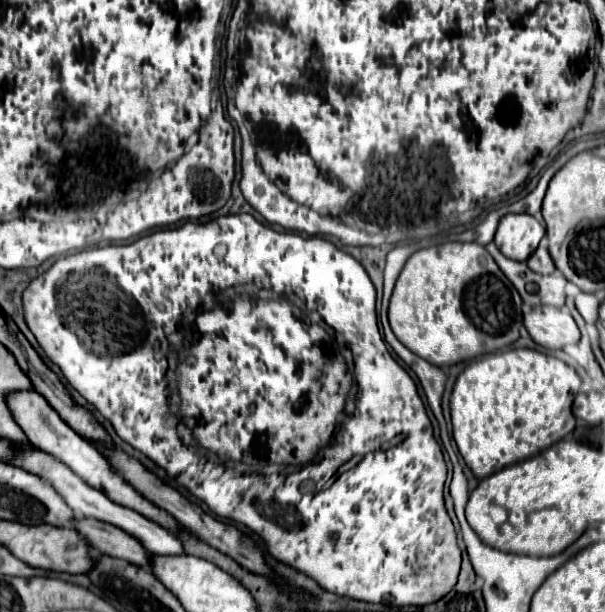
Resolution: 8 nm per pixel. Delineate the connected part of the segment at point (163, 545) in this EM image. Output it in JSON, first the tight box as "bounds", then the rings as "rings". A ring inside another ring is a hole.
{"bounds":[16,452,182,556],"rings":[[[32,452],[32,456],[28,456],[28,460],[24,460],[24,464],[16,464],[18,468],[24,468],[26,472],[32,472],[44,480],[48,480],[48,484],[52,484],[52,488],[56,488],[56,492],[60,492],[60,496],[64,496],[64,502],[78,514],[78,516],[88,516],[88,518],[96,518],[102,522],[108,522],[112,526],[122,528],[126,534],[134,536],[150,554],[160,554],[160,556],[170,556],[170,554],[182,554],[182,544],[180,540],[176,540],[174,534],[170,534],[166,528],[162,528],[160,524],[148,520],[146,516],[138,514],[132,508],[120,506],[116,502],[112,502],[108,496],[104,496],[100,490],[88,486],[84,480],[80,480],[80,476],[76,476],[64,462],[56,460],[52,454],[46,452]]]}

